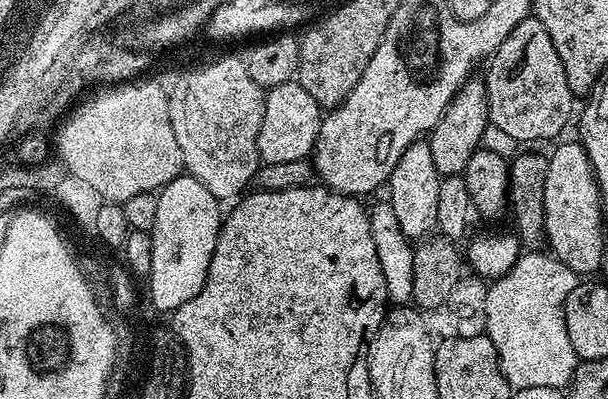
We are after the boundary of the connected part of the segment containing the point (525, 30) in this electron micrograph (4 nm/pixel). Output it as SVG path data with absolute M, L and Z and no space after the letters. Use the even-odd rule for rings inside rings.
M536 16L519 22L490 57L488 64L485 81L491 124L500 127L519 144L553 138L566 126L575 97L551 36Z

